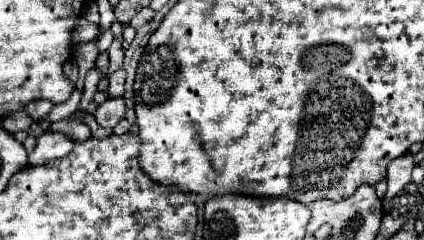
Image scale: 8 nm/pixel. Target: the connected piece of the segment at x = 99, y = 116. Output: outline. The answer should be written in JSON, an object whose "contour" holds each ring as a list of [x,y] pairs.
{"contour":[[[124,97],[106,99],[102,105],[98,105],[94,117],[102,127],[114,127],[122,117],[126,115],[126,103]]]}

